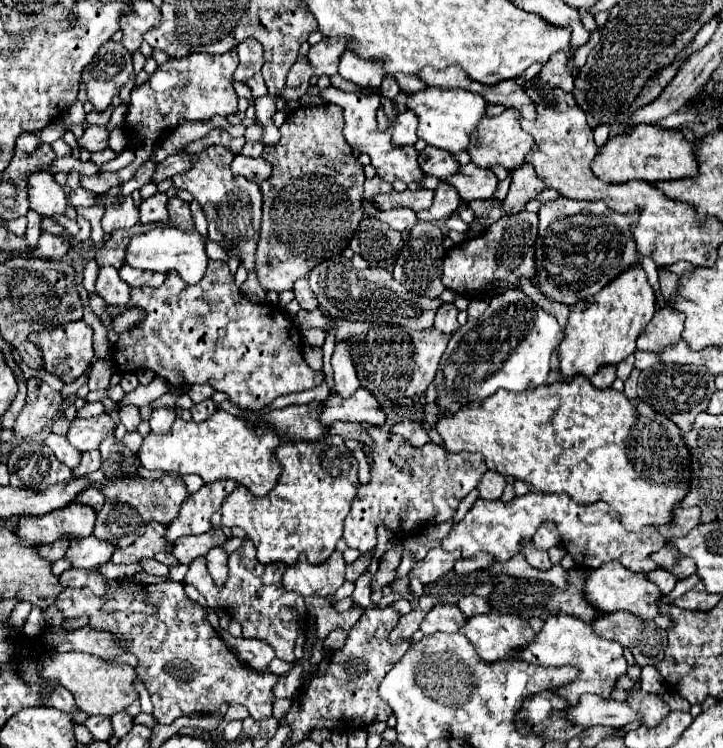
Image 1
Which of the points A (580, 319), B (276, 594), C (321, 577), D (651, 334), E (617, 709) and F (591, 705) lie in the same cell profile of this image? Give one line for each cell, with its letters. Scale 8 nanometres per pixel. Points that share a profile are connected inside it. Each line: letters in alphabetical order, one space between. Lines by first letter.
A
B
C
D
E F

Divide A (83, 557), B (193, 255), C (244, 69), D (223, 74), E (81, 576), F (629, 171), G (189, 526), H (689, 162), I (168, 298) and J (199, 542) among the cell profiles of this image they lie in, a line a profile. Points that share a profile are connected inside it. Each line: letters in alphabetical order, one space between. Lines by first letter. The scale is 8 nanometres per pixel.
A
B
C
D
E
F H
G
I
J

